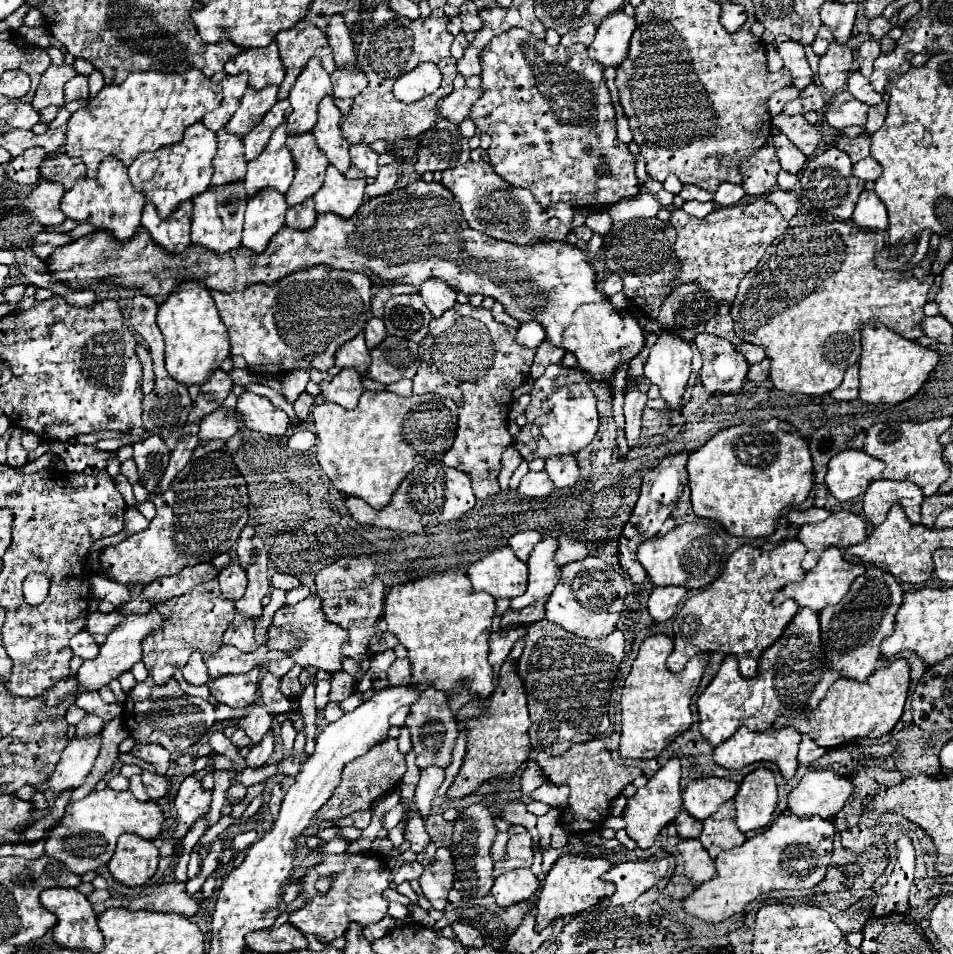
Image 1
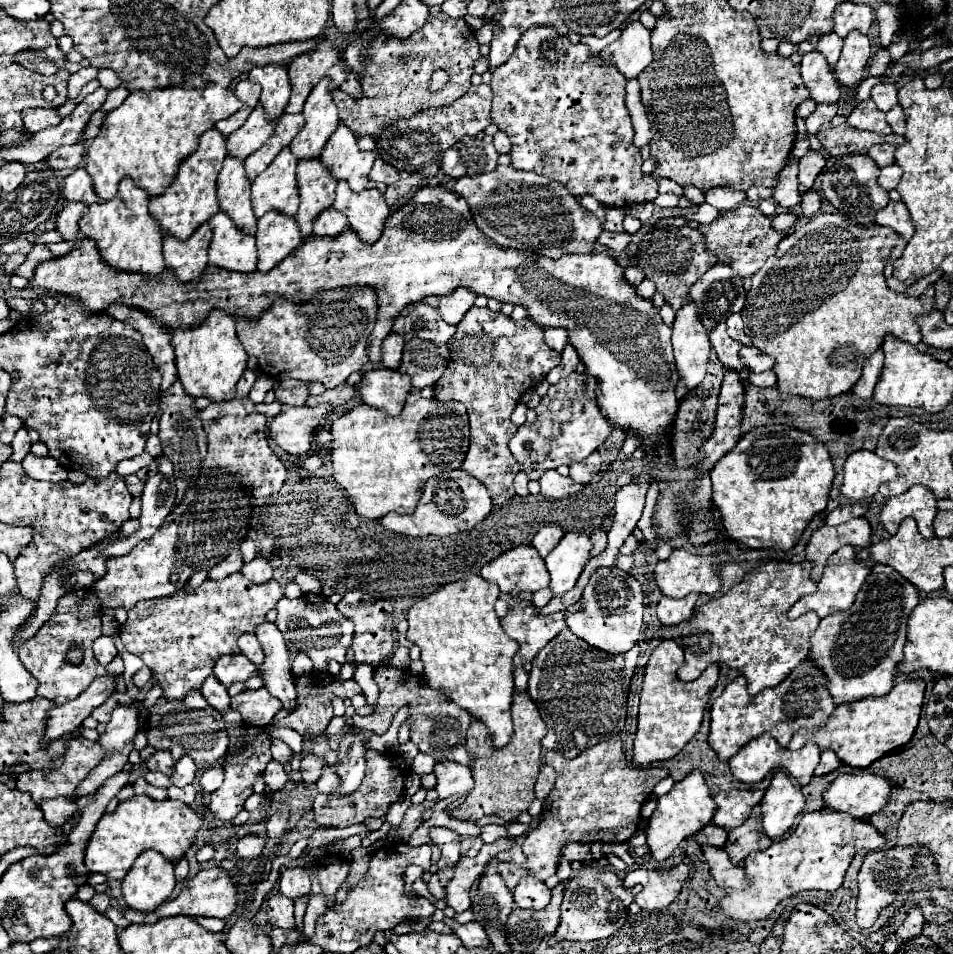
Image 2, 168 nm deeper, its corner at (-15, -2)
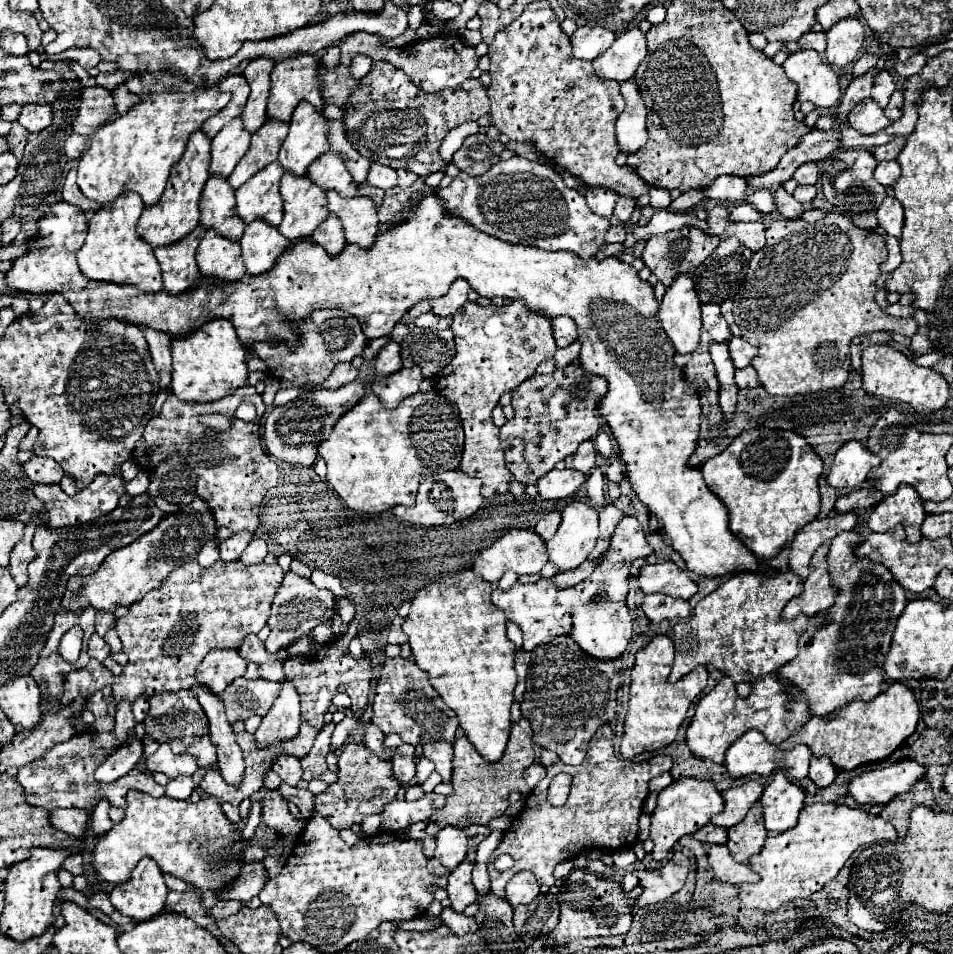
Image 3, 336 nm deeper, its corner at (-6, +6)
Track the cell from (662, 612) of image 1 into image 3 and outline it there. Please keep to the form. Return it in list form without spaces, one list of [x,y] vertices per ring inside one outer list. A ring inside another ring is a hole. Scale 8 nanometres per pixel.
[[[661,593],[655,595],[645,595],[641,609],[645,611],[647,619],[653,623],[661,623],[665,619],[685,619],[691,615],[691,607],[685,601],[673,599],[673,597],[663,597]]]

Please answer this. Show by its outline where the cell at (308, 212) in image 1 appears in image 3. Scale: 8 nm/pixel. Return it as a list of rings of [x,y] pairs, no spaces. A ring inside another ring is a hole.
[[[327,217],[327,221],[323,225],[319,225],[319,229],[313,233],[313,243],[321,245],[331,257],[339,255],[345,247],[345,237],[343,237],[343,229],[339,225],[337,217]]]

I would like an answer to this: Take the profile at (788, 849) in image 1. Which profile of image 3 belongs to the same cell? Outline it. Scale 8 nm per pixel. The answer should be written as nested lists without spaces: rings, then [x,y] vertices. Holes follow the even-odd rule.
[[[843,803],[807,805],[801,811],[795,829],[767,837],[763,851],[751,857],[749,865],[755,869],[755,873],[761,875],[761,881],[741,885],[739,901],[751,909],[777,911],[783,903],[807,899],[809,895],[821,891],[827,881],[837,877],[857,847],[865,843],[883,843],[895,839],[897,831],[891,823],[859,807],[847,807]]]

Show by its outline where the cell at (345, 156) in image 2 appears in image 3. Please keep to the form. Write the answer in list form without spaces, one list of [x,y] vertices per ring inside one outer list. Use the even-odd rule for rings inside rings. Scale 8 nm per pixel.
[[[329,151],[323,157],[313,161],[307,177],[325,191],[333,189],[345,199],[355,197],[357,185],[355,185],[355,181],[351,181],[351,175],[347,173],[347,167],[343,165],[343,159],[333,151]]]

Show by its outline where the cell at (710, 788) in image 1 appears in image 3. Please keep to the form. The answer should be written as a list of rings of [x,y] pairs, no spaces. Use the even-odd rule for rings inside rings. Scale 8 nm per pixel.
[[[747,781],[745,785],[739,785],[739,787],[723,791],[725,811],[715,815],[711,819],[711,823],[719,825],[719,827],[725,827],[725,829],[737,825],[739,821],[745,819],[745,815],[751,809],[751,805],[755,801],[759,801],[761,793],[763,793],[763,785],[757,783],[757,781]]]

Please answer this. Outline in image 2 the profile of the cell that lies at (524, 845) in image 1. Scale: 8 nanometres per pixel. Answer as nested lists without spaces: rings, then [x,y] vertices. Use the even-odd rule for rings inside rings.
[[[620,737],[598,743],[590,749],[584,749],[578,757],[566,759],[558,751],[546,751],[546,765],[554,767],[558,773],[556,785],[550,795],[544,799],[542,823],[532,833],[526,835],[522,851],[528,861],[522,867],[508,867],[500,863],[500,875],[508,889],[514,889],[518,881],[526,875],[534,875],[540,881],[546,881],[556,871],[562,845],[570,841],[602,841],[602,843],[624,843],[628,841],[640,821],[640,807],[644,799],[652,793],[654,785],[668,777],[668,769],[656,767],[628,767],[622,753]]]

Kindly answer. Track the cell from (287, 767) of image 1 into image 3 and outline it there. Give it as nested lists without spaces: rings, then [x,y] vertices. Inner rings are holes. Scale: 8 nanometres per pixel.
[[[333,723],[325,725],[323,731],[319,733],[319,737],[315,739],[311,753],[301,759],[301,767],[303,767],[303,781],[311,781],[311,779],[321,779],[327,785],[337,781],[337,775],[329,771],[326,764],[326,755],[329,751],[329,739],[333,733]]]

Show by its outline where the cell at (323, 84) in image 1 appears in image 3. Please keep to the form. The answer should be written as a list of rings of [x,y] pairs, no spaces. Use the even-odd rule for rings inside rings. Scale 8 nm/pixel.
[[[299,103],[289,123],[289,135],[279,151],[283,171],[305,175],[309,165],[329,151],[327,129],[327,119],[311,103]]]

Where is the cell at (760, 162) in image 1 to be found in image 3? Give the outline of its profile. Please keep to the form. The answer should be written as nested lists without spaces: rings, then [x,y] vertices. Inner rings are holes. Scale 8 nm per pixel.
[[[783,187],[775,191],[775,205],[777,205],[777,211],[781,213],[781,217],[785,217],[785,219],[799,219],[805,211],[805,207],[799,201],[795,201],[793,195],[785,193]]]

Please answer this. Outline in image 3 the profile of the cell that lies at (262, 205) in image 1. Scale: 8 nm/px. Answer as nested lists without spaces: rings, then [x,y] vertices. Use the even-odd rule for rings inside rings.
[[[253,221],[245,227],[245,235],[239,245],[247,273],[261,275],[277,263],[291,241],[287,241],[277,227],[269,227],[265,221]]]

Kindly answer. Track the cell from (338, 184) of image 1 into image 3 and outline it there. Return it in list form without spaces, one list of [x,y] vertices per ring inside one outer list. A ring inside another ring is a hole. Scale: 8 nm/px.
[[[327,191],[329,211],[341,219],[345,241],[359,245],[361,249],[369,249],[375,243],[379,233],[377,209],[369,197],[353,197],[351,201],[343,201],[335,191]]]

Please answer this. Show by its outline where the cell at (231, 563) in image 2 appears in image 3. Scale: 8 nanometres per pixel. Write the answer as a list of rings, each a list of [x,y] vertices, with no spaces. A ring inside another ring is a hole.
[[[241,531],[241,533],[235,533],[229,539],[221,541],[221,559],[237,561],[241,557],[241,553],[245,551],[245,547],[251,543],[251,539],[253,539],[251,531]]]

